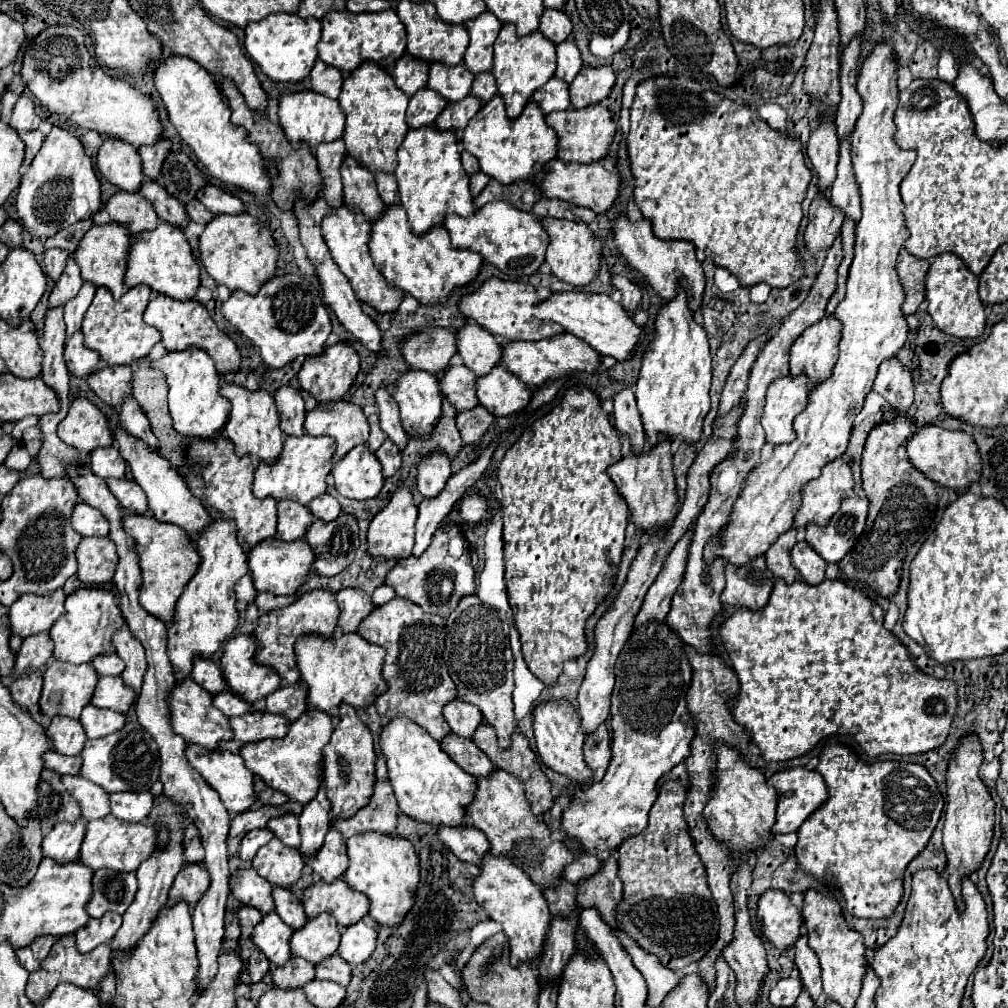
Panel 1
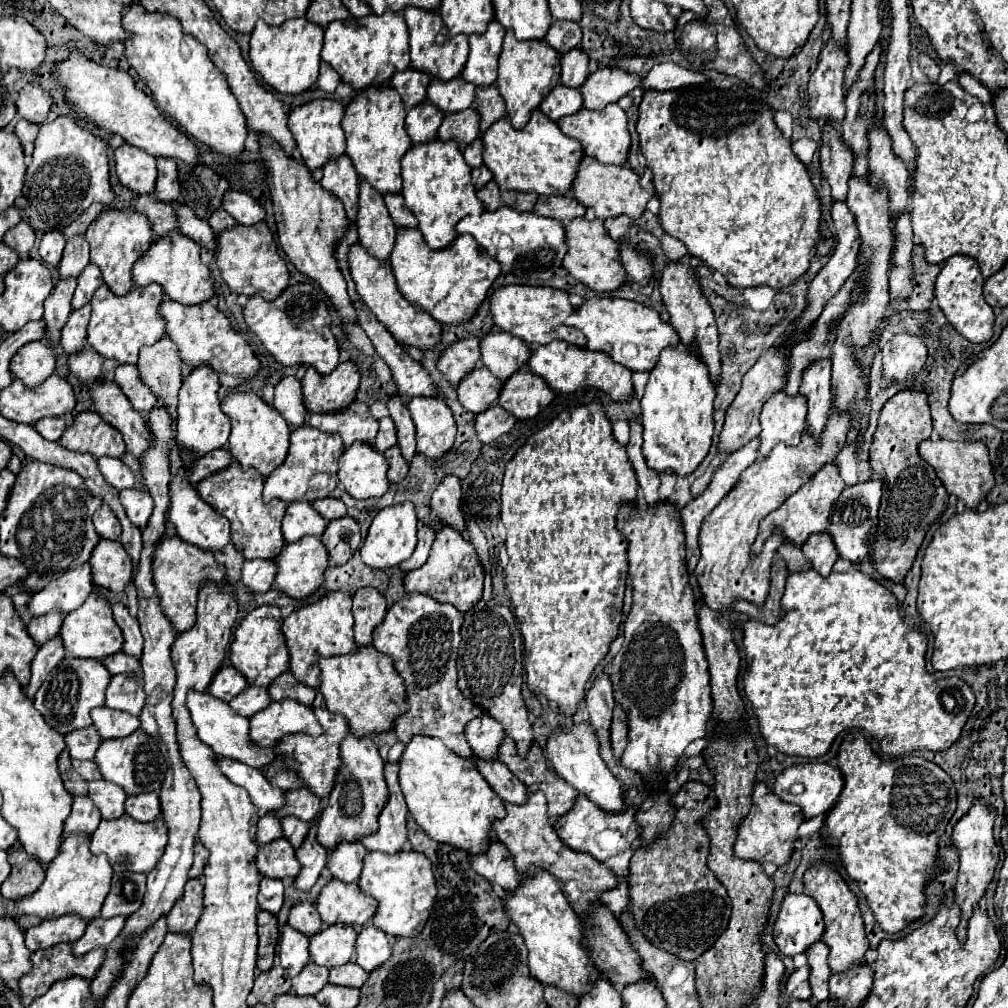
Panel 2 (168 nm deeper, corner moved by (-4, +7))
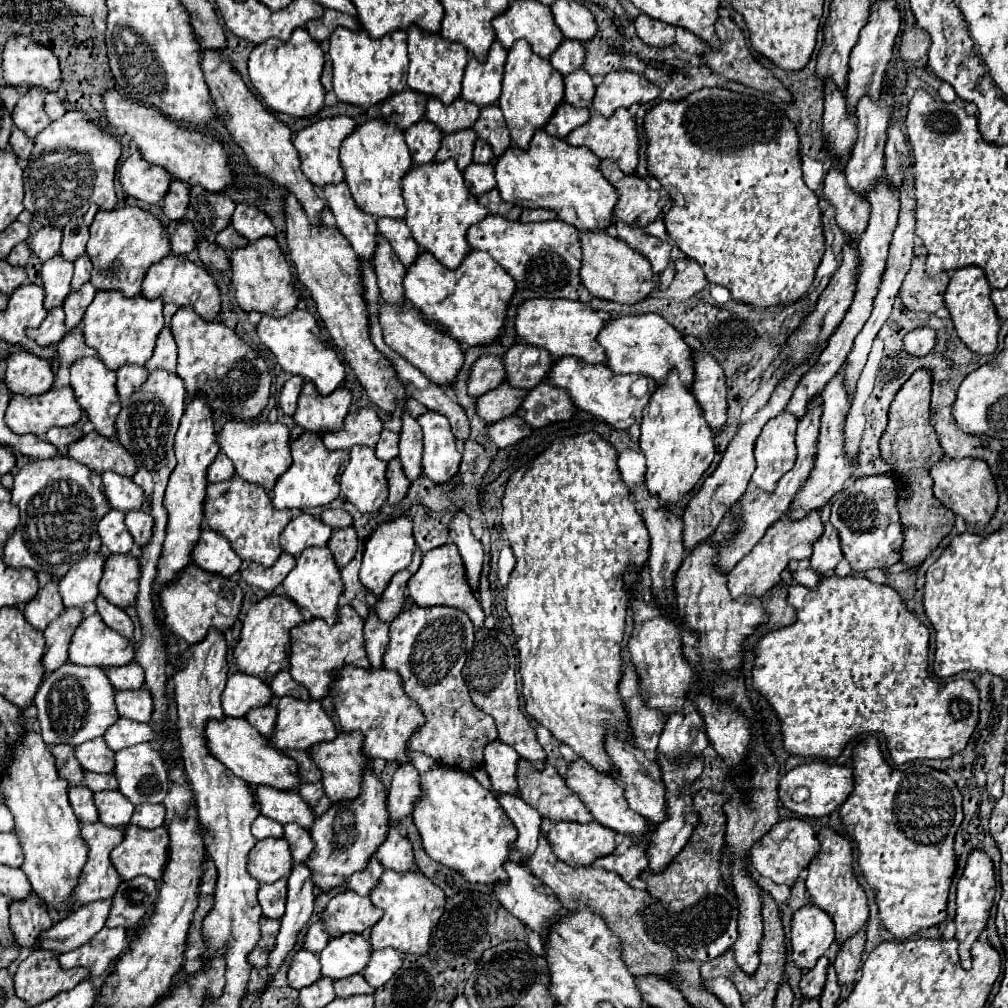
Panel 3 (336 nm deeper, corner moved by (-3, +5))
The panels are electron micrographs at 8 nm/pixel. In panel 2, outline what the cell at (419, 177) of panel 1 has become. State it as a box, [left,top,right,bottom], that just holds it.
[401,140,485,250]

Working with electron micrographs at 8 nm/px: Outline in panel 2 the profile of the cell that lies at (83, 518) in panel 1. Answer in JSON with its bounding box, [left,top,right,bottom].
[93,504,121,540]

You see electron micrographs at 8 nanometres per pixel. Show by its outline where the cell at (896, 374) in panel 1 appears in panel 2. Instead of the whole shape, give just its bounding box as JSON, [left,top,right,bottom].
[881,334,927,380]

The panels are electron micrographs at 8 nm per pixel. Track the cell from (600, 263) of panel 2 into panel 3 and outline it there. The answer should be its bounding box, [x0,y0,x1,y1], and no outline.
[580,230,658,304]

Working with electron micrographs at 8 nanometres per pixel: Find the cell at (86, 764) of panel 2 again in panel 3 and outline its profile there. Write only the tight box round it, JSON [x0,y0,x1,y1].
[84,772,118,792]

